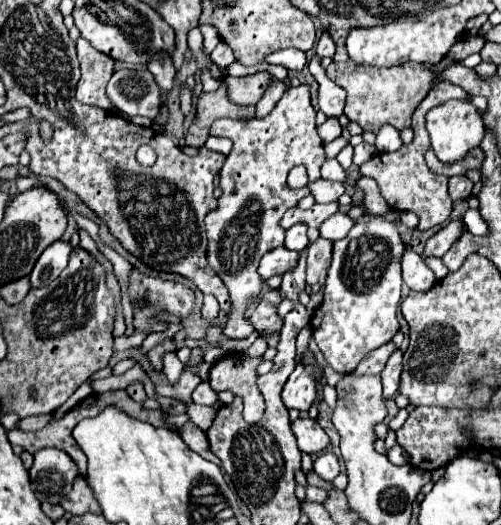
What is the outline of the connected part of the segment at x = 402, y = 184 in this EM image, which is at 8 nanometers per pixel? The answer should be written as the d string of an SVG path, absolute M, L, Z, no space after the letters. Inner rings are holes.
M448 81L436 83L428 97L418 105L418 109L414 111L414 119L412 119L412 129L414 129L414 141L410 145L402 145L398 151L394 153L380 153L366 163L360 165L360 173L364 177L370 177L378 183L378 189L382 193L382 197L386 199L386 203L392 209L398 211L414 211L420 217L420 231L426 231L430 227L436 227L440 223L444 223L450 213L452 213L452 199L448 195L448 177L444 175L436 175L428 169L426 161L424 161L424 153L430 149L430 139L428 133L424 129L424 115L428 109L448 101L448 99L468 99L468 95L464 93L462 87L456 87Z

